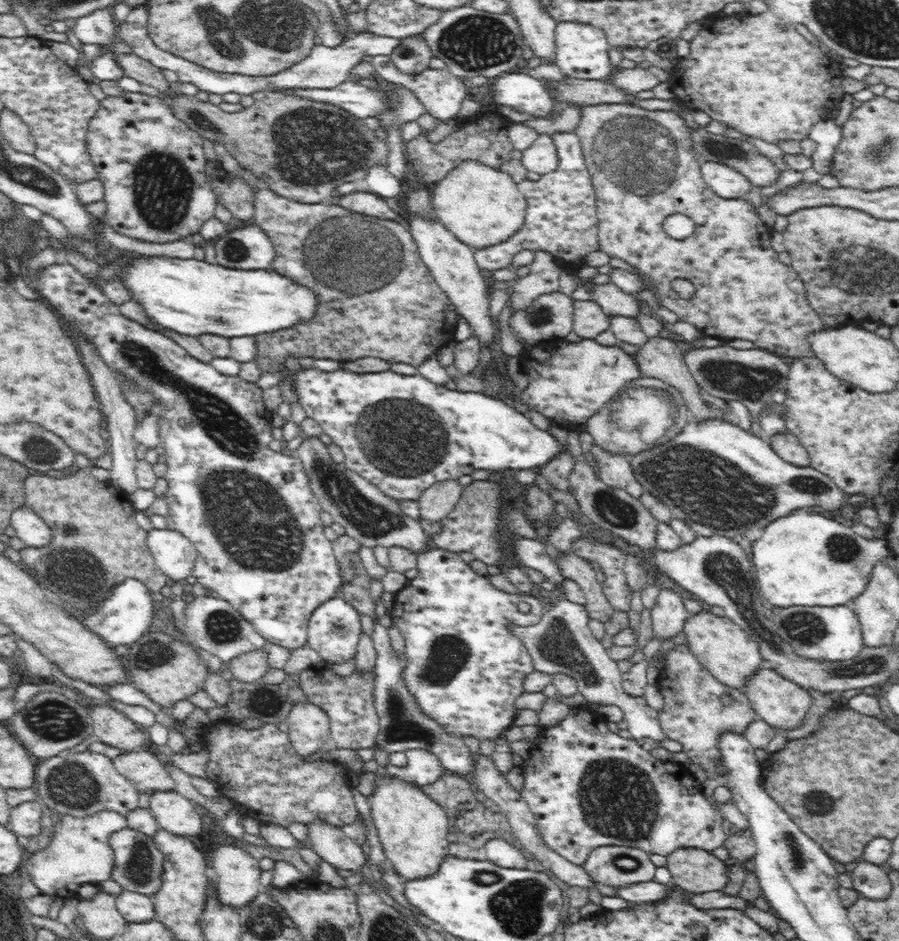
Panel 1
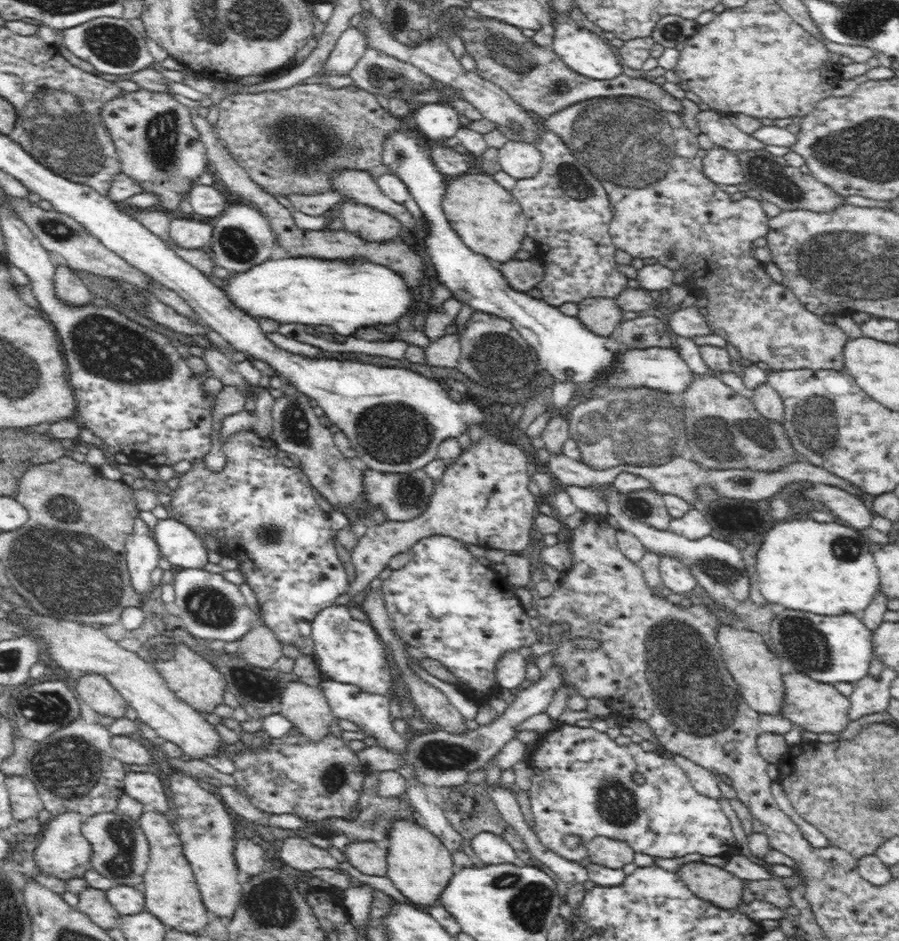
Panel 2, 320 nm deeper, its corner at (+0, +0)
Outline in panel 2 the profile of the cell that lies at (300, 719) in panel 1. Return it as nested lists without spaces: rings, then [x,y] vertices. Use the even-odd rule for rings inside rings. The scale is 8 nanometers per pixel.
[[[290,681],[279,701],[280,713],[292,722],[304,738],[318,742],[331,733],[330,726],[336,719],[320,686]]]

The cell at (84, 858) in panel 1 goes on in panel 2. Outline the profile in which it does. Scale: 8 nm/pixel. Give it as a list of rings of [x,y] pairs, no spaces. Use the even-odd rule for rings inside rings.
[[[77,812],[59,814],[50,820],[46,830],[43,831],[41,841],[34,851],[34,860],[40,867],[41,873],[52,877],[68,880],[69,878],[83,878],[83,875],[93,869],[90,863],[92,847],[88,839],[82,835],[81,826],[85,816]]]

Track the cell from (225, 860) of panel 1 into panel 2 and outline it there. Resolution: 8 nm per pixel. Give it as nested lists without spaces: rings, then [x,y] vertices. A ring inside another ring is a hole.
[[[236,838],[234,856],[240,872],[250,877],[264,873],[269,865],[266,848],[254,843],[252,838]]]

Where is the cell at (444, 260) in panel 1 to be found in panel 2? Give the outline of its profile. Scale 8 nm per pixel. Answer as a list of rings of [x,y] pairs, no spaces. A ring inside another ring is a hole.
[[[342,170],[332,174],[332,191],[338,191],[342,200],[385,211],[410,230],[420,230],[422,224],[408,213],[404,204],[392,201],[378,187],[375,178],[364,170]]]

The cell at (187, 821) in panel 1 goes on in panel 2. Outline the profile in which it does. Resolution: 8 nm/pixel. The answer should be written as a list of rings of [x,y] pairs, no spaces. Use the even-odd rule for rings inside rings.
[[[126,771],[122,782],[124,792],[141,802],[146,812],[166,813],[170,809],[162,782],[154,773]]]

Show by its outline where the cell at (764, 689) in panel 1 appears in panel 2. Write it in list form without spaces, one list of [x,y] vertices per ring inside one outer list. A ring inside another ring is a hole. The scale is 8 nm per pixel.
[[[793,671],[783,674],[784,679],[784,706],[783,717],[796,726],[818,734],[838,735],[845,731],[850,723],[849,712],[851,702],[842,695],[834,683],[818,682],[805,674]]]

